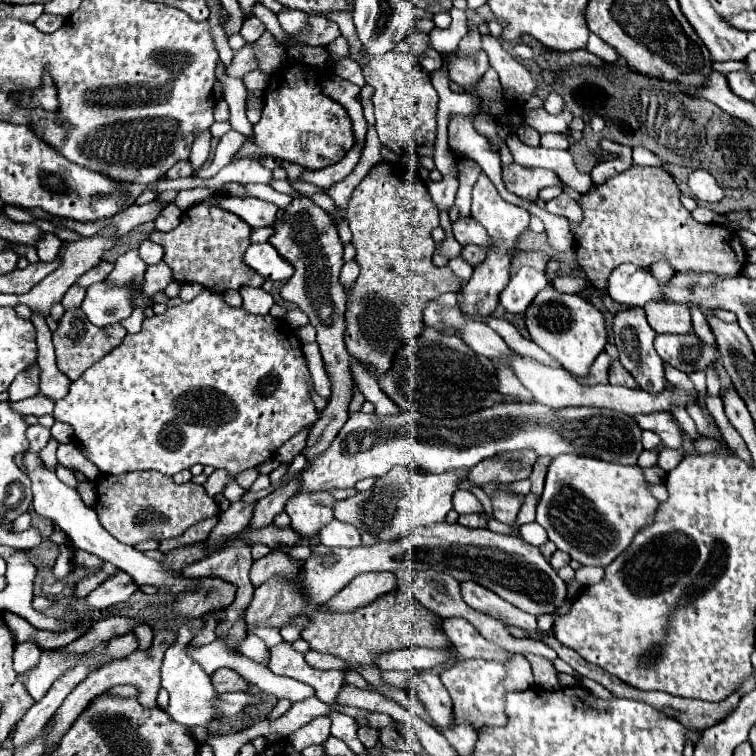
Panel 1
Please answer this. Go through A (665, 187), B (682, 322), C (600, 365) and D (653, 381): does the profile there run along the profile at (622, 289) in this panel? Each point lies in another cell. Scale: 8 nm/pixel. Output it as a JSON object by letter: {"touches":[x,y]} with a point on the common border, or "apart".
{"A":{"touches":[621,265]},"B":{"touches":[651,299]},"C":"apart","D":{"touches":[634,306]}}

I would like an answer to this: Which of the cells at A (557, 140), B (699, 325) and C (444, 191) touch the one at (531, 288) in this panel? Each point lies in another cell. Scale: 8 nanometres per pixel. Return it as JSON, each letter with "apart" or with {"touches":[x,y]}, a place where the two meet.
{"A":"apart","B":"apart","C":"apart"}

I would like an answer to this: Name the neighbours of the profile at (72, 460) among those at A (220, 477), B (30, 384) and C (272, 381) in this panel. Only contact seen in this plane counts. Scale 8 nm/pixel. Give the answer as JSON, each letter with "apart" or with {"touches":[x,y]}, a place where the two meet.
{"A":"apart","B":"apart","C":{"touches":[93,463]}}

